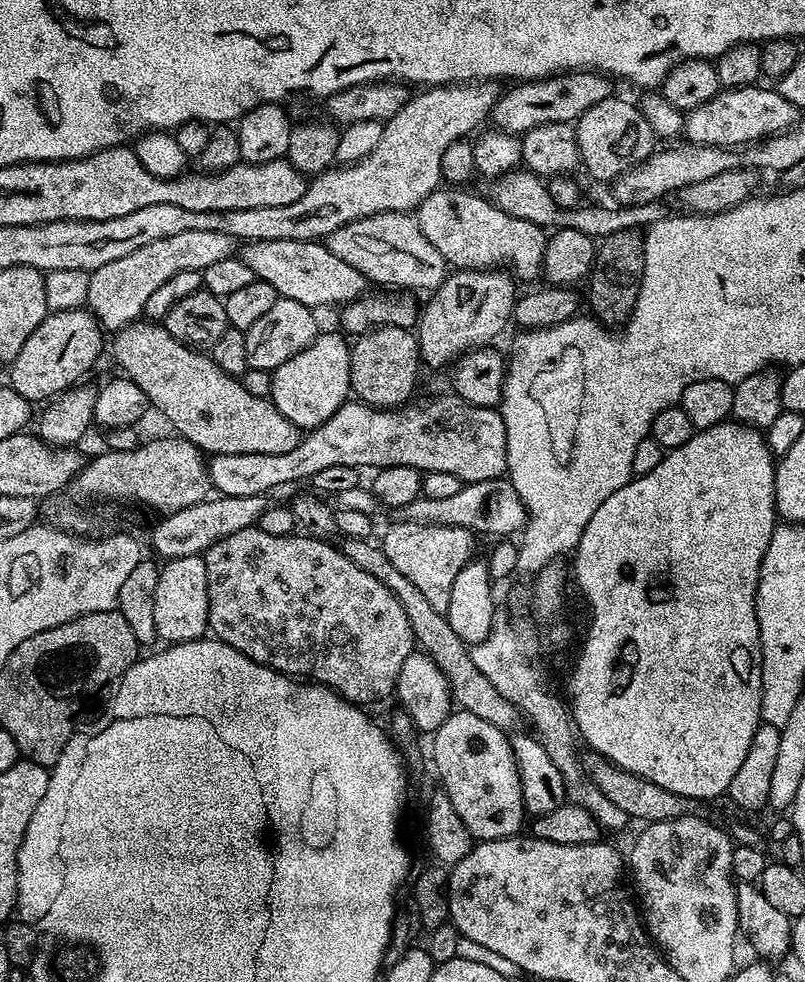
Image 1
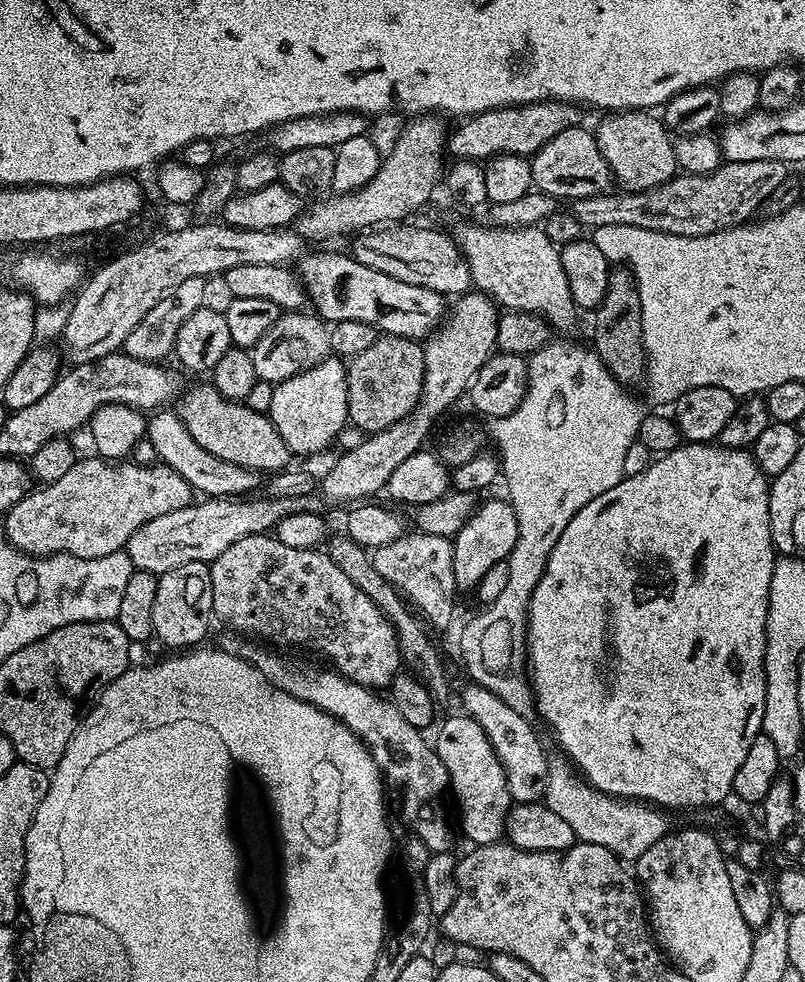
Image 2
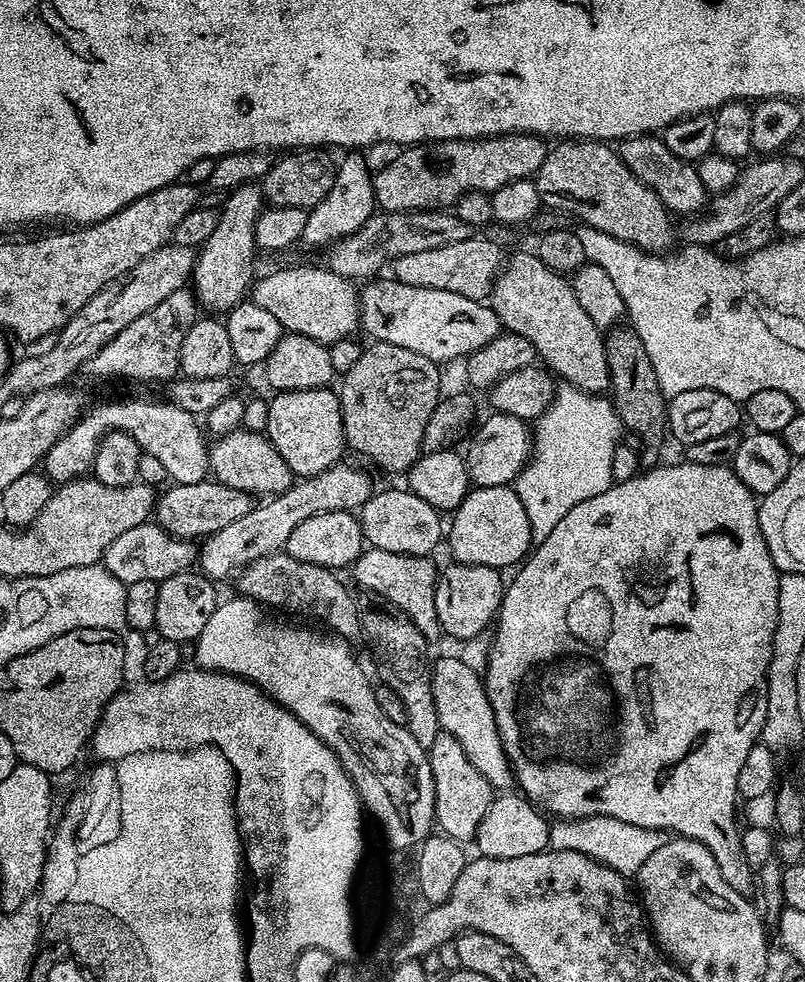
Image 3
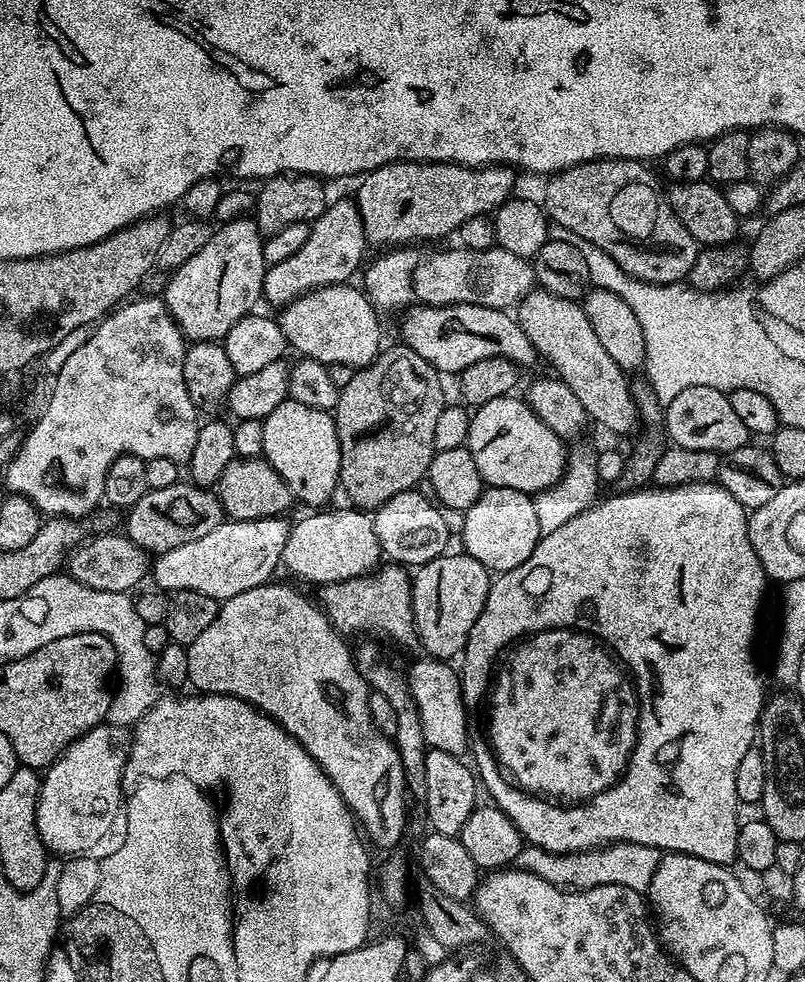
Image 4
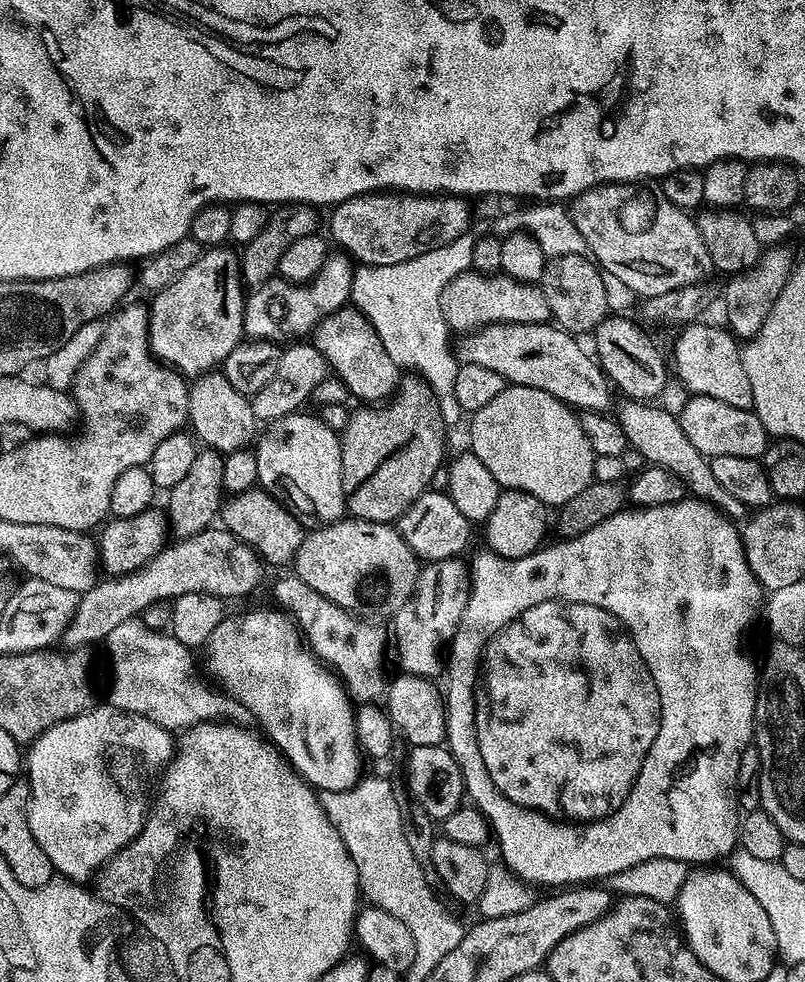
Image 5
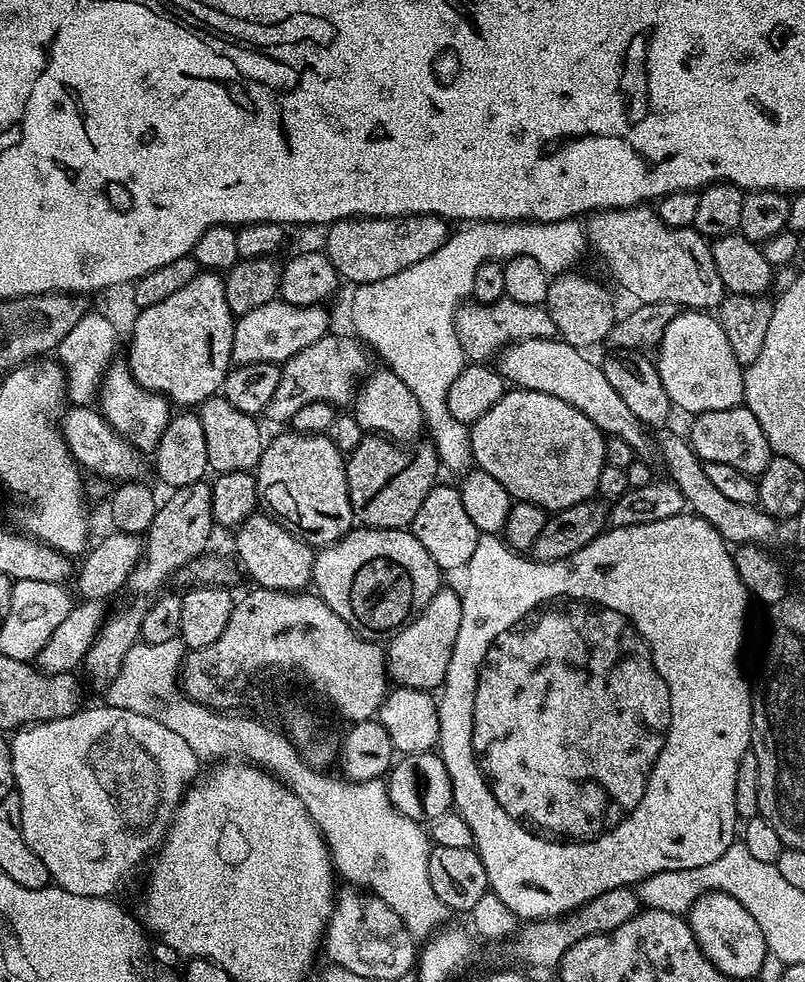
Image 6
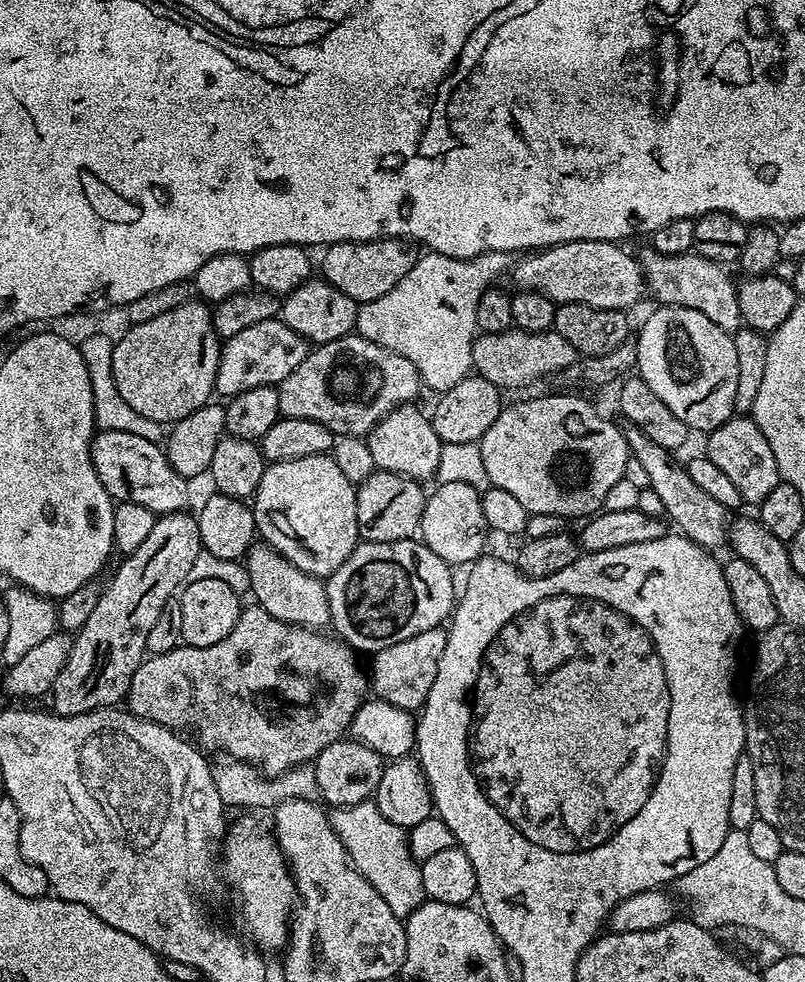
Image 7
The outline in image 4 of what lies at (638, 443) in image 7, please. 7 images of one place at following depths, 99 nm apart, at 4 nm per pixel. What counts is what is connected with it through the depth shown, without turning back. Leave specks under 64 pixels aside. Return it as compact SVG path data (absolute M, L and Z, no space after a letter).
M417 303L403 313L404 321L400 324L403 343L410 350L422 354L441 374L459 374L466 366L482 362L482 358L506 358L517 366L532 364L538 360L537 352L522 334L522 326L515 315L503 308L487 308L473 304L447 304L432 306Z

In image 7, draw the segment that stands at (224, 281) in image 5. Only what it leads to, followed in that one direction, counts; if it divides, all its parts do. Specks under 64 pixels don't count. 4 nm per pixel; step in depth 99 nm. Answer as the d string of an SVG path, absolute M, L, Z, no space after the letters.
M196 298L174 310L166 310L166 314L158 314L158 318L150 318L150 322L133 324L126 336L113 346L113 378L118 394L122 394L130 410L172 426L213 399L221 347L222 341L212 325L212 308Z

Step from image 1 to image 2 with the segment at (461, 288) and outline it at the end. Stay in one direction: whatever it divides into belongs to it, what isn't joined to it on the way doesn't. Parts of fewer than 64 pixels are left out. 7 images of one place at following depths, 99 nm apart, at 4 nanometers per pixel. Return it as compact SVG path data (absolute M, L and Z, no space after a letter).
M469 290L451 301L440 327L427 340L423 341L424 377L422 378L422 394L418 398L414 410L410 410L410 414L406 414L406 418L394 422L386 430L371 433L367 438L364 438L361 444L356 444L349 452L342 453L329 466L328 473L322 476L318 484L319 491L325 501L352 500L348 502L364 502L369 498L375 497L372 496L375 492L383 493L387 489L390 482L390 474L394 474L395 468L402 462L406 462L406 458L410 458L410 454L421 451L425 447L424 439L427 438L428 431L435 426L436 419L459 396L463 397L468 392L469 385L478 372L483 369L483 364L488 360L489 356L497 351L496 339L498 338L500 317L501 313L498 311L496 301L491 300L489 296L485 296L479 290Z

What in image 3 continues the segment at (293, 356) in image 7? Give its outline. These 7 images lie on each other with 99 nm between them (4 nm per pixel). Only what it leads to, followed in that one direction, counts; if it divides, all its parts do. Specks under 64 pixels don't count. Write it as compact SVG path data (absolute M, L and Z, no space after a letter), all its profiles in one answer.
M344 154L344 156L335 165L336 177L334 186L330 186L330 194L322 198L308 212L306 218L306 230L302 241L303 247L327 249L329 244L337 244L342 238L354 234L354 230L368 221L377 211L376 195L372 185L373 169L368 169L368 164L363 160L360 154Z

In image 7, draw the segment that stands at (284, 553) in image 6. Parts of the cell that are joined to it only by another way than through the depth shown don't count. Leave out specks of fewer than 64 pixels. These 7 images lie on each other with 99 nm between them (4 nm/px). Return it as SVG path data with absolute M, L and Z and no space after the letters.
M260 542L248 549L248 584L257 605L274 618L300 628L324 630L330 624L330 606L324 589L325 581L318 576L306 574L282 554Z

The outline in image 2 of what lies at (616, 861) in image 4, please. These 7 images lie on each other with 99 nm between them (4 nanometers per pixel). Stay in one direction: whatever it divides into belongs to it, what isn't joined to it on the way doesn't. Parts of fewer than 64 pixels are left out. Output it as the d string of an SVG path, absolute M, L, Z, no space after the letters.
M563 754L549 755L548 779L544 781L542 802L574 830L581 844L606 846L621 862L635 862L654 842L667 836L670 825L663 811L644 802L632 802L608 796L579 775L571 760Z

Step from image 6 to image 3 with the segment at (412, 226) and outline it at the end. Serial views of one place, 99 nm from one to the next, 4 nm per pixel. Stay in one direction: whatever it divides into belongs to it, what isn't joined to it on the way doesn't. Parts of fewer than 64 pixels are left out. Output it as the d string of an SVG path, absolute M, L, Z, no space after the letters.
M518 132L510 136L489 136L482 140L437 140L405 147L381 172L372 177L376 207L382 212L423 212L448 210L468 192L491 194L502 186L519 180L530 180L546 158L549 145L543 136L530 136Z

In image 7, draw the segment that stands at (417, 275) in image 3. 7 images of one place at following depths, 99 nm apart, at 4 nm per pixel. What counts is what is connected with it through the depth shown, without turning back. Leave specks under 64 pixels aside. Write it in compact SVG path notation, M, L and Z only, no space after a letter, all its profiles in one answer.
M518 327L507 328L504 332L485 332L477 335L472 343L472 366L475 375L494 382L501 390L520 388L532 384L543 376L563 373L564 369L575 364L578 353L562 334L555 330L547 332L524 332Z

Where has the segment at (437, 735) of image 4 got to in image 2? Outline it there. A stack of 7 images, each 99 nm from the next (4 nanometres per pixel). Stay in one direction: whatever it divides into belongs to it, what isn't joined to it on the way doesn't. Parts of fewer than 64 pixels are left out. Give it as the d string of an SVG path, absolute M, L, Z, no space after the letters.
M468 682L460 700L464 703L463 711L473 716L478 726L482 726L490 746L502 762L509 797L517 804L537 803L544 795L544 781L548 779L549 753L544 752L543 746L540 745L540 740L532 729L533 721L529 717L510 710L510 706L502 702L502 698L490 694L490 690L486 690L475 682Z

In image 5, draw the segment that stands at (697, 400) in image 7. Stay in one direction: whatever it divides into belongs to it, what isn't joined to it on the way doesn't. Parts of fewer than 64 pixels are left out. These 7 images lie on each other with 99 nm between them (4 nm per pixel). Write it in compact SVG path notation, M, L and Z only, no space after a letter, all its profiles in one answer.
M692 331L676 352L676 370L680 374L681 382L689 388L689 393L718 398L718 402L726 402L726 406L738 406L738 410L749 411L752 408L754 390L750 390L750 378L746 378L740 362L740 352L720 348L716 333Z

